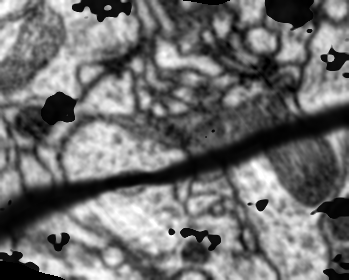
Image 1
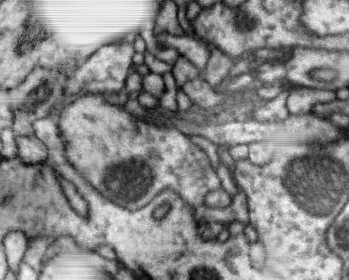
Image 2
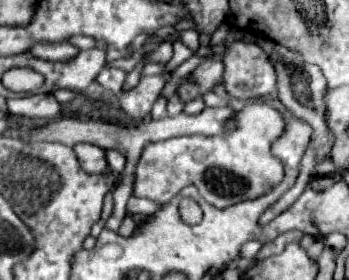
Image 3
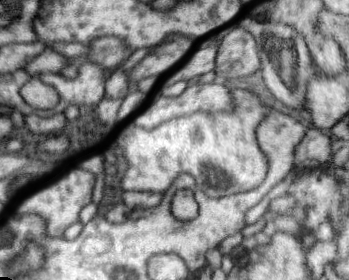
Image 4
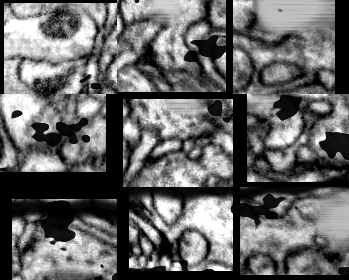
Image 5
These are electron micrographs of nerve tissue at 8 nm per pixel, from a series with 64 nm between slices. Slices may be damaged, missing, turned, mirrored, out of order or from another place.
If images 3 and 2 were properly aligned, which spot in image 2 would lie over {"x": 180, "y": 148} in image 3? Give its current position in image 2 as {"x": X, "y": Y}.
{"x": 170, "y": 146}

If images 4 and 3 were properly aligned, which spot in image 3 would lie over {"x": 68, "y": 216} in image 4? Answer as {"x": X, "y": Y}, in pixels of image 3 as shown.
{"x": 81, "y": 225}

